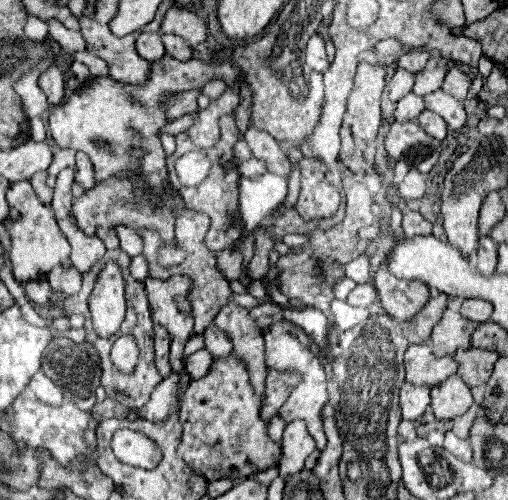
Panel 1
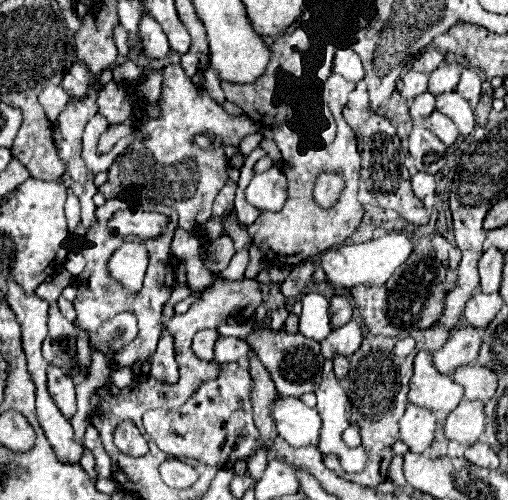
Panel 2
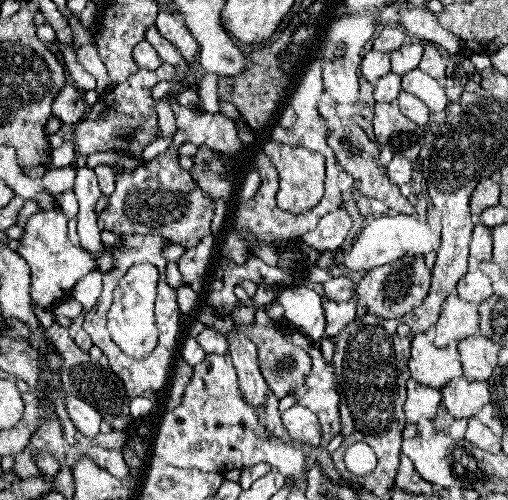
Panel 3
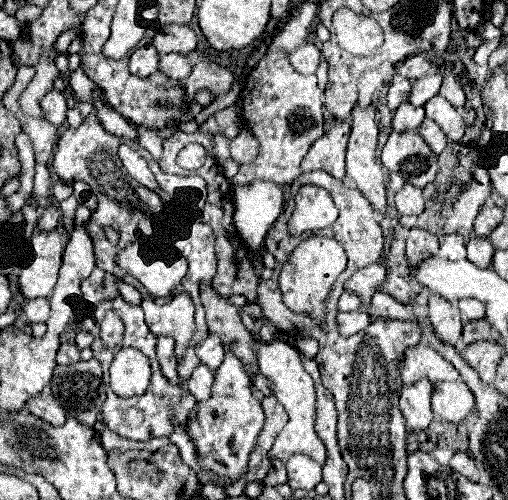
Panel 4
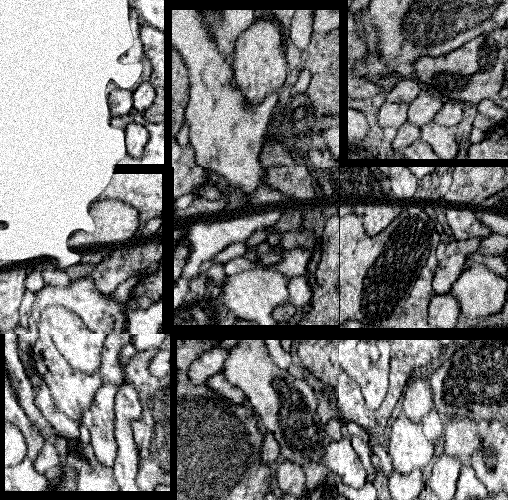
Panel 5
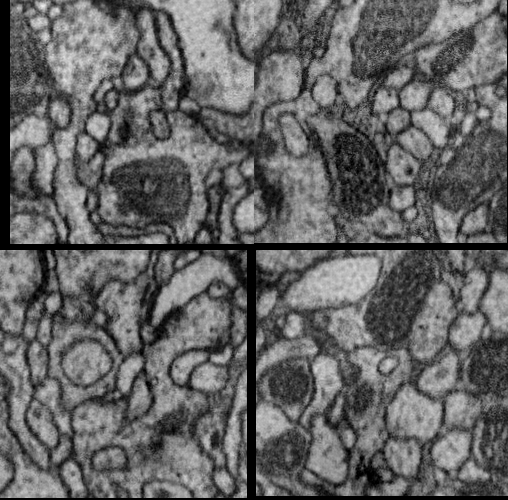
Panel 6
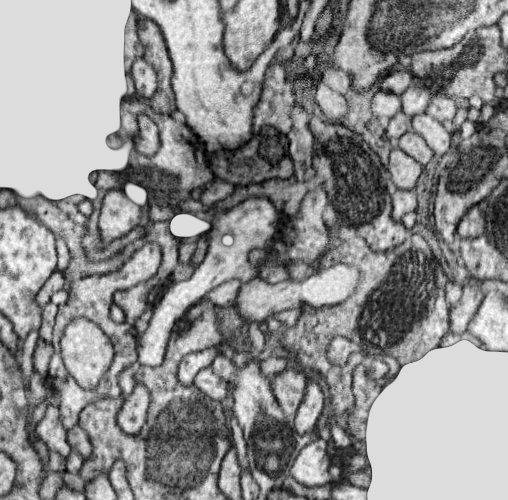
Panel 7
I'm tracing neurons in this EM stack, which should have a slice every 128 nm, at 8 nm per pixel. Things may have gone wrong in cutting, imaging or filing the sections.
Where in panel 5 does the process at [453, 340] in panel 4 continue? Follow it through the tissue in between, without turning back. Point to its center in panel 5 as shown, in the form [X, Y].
[418, 399]

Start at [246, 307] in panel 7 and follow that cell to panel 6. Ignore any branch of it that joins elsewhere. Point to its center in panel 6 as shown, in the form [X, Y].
[339, 281]

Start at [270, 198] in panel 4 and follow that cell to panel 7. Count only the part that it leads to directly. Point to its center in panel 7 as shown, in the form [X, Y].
[252, 225]

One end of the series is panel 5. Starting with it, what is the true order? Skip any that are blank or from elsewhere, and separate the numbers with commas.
5, 7, 6, 2, 3, 1, 4

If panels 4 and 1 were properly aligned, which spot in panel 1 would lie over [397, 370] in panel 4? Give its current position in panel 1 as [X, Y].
[400, 356]

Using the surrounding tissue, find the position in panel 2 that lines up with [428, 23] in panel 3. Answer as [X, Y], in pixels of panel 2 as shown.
[471, 42]

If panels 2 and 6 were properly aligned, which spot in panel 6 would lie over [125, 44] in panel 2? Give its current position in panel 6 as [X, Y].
[109, 69]

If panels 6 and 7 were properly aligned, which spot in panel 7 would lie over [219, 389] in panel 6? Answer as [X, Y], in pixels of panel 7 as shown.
[223, 390]

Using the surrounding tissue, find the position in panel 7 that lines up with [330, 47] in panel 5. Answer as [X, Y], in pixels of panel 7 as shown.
[329, 12]

